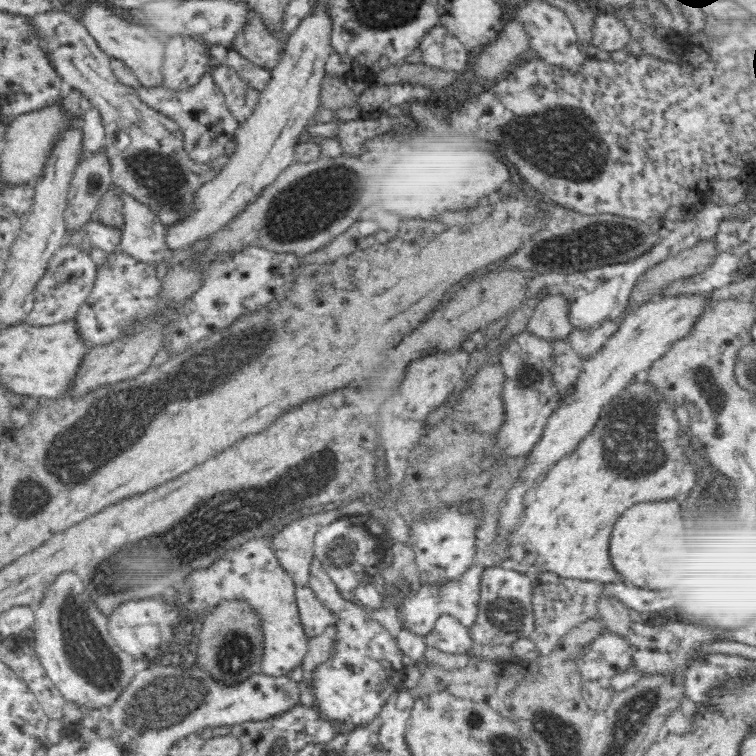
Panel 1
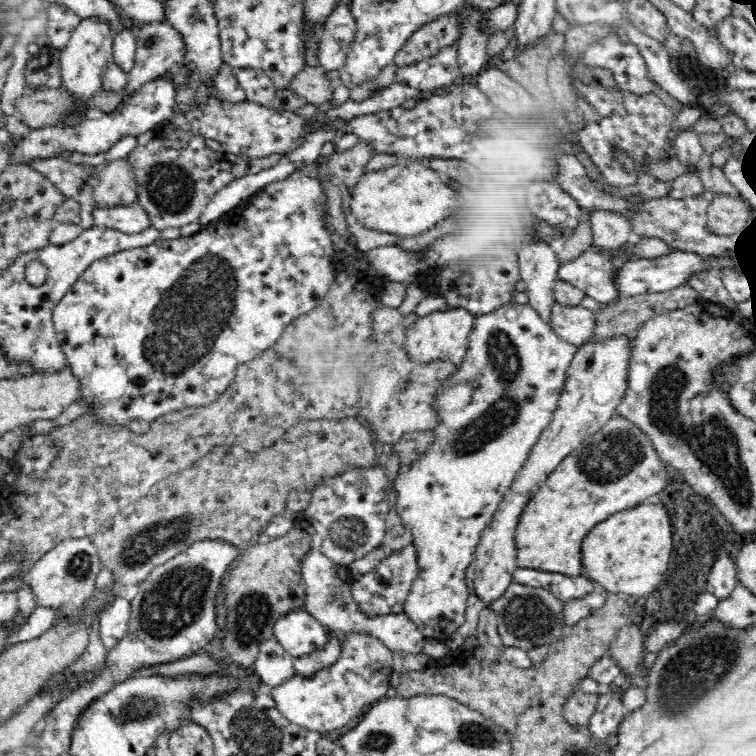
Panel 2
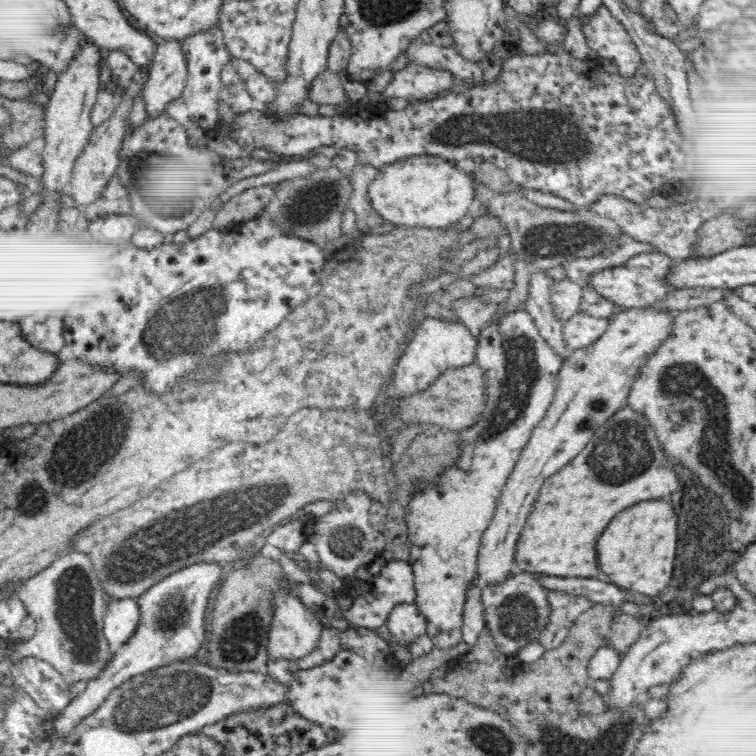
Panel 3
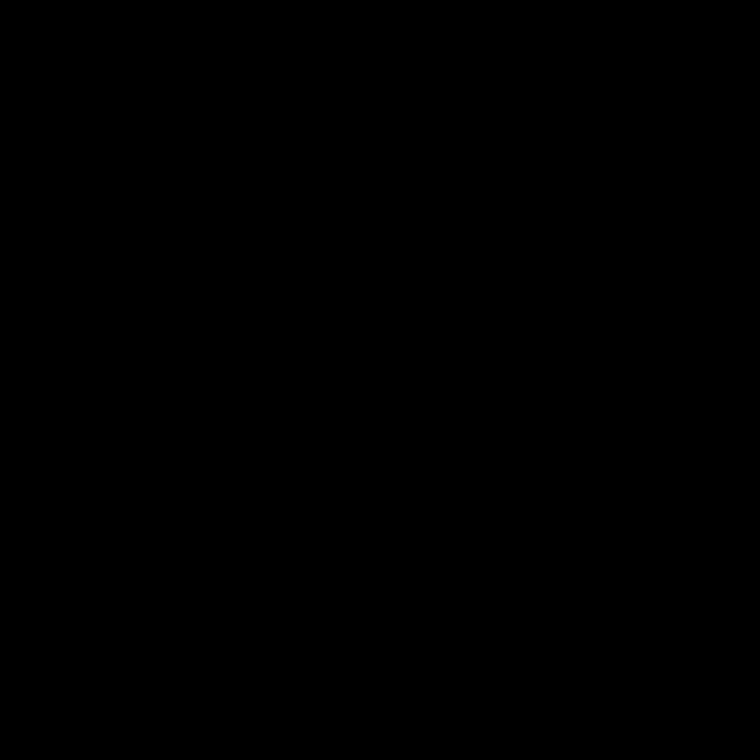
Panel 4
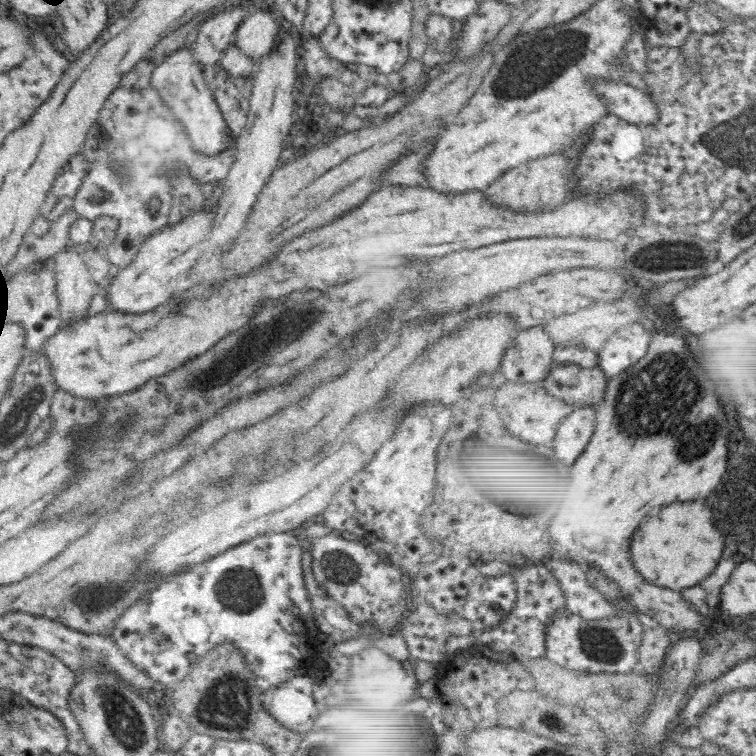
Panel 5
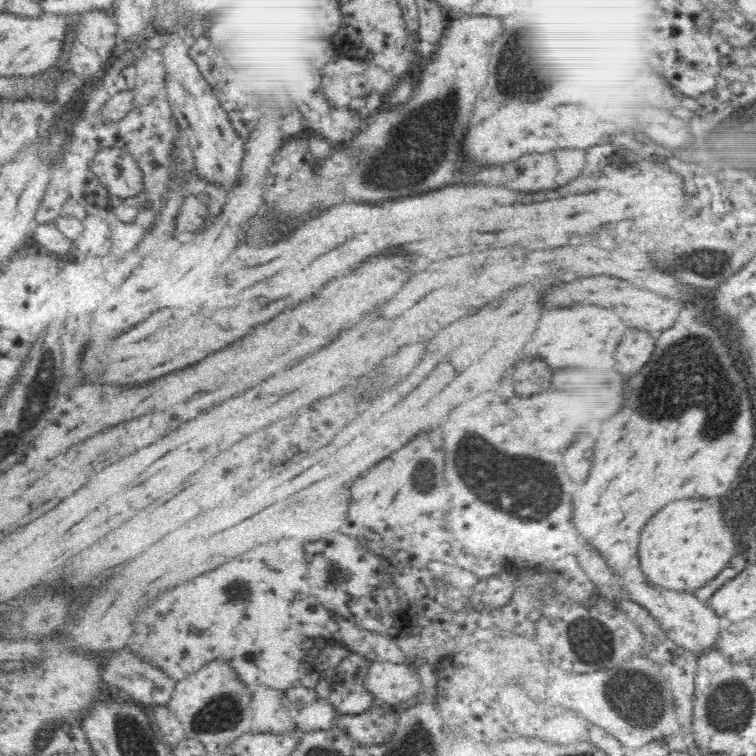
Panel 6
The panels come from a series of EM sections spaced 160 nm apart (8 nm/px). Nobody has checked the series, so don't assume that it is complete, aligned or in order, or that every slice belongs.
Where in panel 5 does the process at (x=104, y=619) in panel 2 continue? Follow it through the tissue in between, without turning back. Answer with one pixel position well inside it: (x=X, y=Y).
(x=256, y=596)

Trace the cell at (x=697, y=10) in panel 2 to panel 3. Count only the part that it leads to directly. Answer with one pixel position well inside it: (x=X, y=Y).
(x=713, y=13)

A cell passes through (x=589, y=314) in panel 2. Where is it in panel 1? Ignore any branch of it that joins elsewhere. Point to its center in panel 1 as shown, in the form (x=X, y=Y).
(x=585, y=344)

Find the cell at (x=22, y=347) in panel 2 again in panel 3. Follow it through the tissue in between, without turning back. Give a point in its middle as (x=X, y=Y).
(x=45, y=329)

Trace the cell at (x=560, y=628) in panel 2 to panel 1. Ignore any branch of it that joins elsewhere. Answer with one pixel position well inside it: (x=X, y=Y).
(x=506, y=614)

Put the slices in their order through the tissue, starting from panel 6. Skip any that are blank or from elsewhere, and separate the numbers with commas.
6, 5, 1, 3, 2

